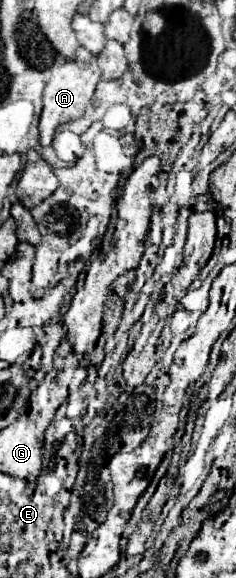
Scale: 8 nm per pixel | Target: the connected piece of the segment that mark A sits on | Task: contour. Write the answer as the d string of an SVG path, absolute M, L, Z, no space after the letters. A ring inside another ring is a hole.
M82 47L78 49L78 57L76 57L76 59L64 61L62 65L56 65L56 67L54 67L54 73L52 73L50 81L46 83L46 87L44 87L44 97L42 97L44 107L42 107L40 125L38 125L40 145L42 145L42 147L48 147L48 145L52 143L52 137L54 137L54 131L56 131L58 125L68 123L68 121L74 121L74 119L80 119L80 117L84 115L84 109L86 109L86 105L90 103L98 81L100 81L98 61L96 61L94 55L86 53Z

